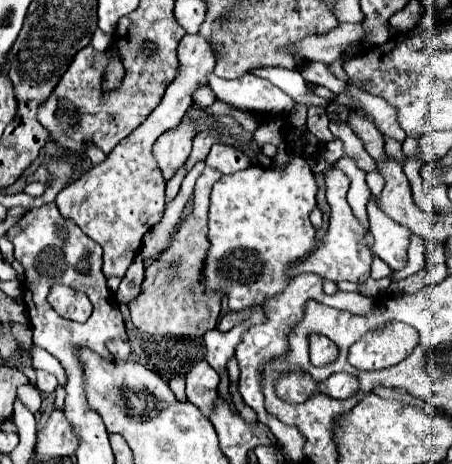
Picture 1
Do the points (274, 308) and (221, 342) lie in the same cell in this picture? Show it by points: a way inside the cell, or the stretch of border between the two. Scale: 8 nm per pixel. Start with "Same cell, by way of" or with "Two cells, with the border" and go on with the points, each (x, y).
Two cells, with the border (234, 355), (237, 345), (241, 342), (241, 335), (249, 327), (266, 321), (261, 306)

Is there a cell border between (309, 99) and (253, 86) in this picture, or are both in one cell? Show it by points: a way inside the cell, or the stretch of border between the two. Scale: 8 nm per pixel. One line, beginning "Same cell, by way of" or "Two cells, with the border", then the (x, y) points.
Two cells, with the border (249, 72), (257, 77), (269, 80), (273, 85), (282, 89), (293, 98), (295, 105)

